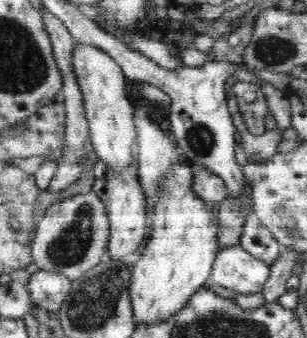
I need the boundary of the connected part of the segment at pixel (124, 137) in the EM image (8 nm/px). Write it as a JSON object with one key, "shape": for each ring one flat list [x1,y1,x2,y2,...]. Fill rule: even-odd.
{"shape":[[76,44,72,55,73,70,83,97,89,137,98,159,115,171,136,164,134,106,127,94,127,79,123,69,110,54,93,44]]}

